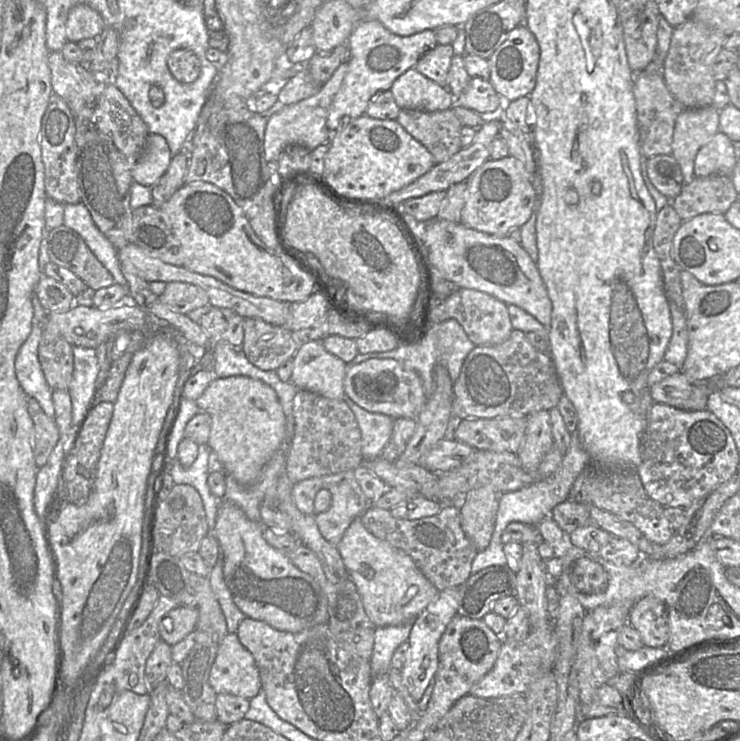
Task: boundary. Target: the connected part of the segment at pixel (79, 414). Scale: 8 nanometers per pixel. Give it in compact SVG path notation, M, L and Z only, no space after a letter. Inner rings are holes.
M74 345L73 372L68 390L74 426L79 426L92 405L98 370L96 349Z

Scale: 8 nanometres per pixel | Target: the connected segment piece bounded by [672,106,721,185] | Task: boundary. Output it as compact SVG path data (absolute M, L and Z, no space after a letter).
M714 106L685 109L677 117L673 135L672 155L681 168L685 185L690 183L695 177L694 163L698 151L719 132L720 111Z

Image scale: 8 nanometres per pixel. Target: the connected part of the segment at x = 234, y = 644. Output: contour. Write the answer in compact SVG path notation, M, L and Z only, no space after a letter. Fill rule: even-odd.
M229 633L221 642L209 673L209 683L217 694L231 694L250 700L261 690L259 669L252 654L241 644L236 633Z

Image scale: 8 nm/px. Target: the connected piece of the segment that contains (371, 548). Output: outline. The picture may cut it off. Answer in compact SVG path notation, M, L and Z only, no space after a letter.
M360 518L349 525L336 547L348 577L356 585L365 611L376 627L396 626L414 620L439 592L407 553L374 536Z

